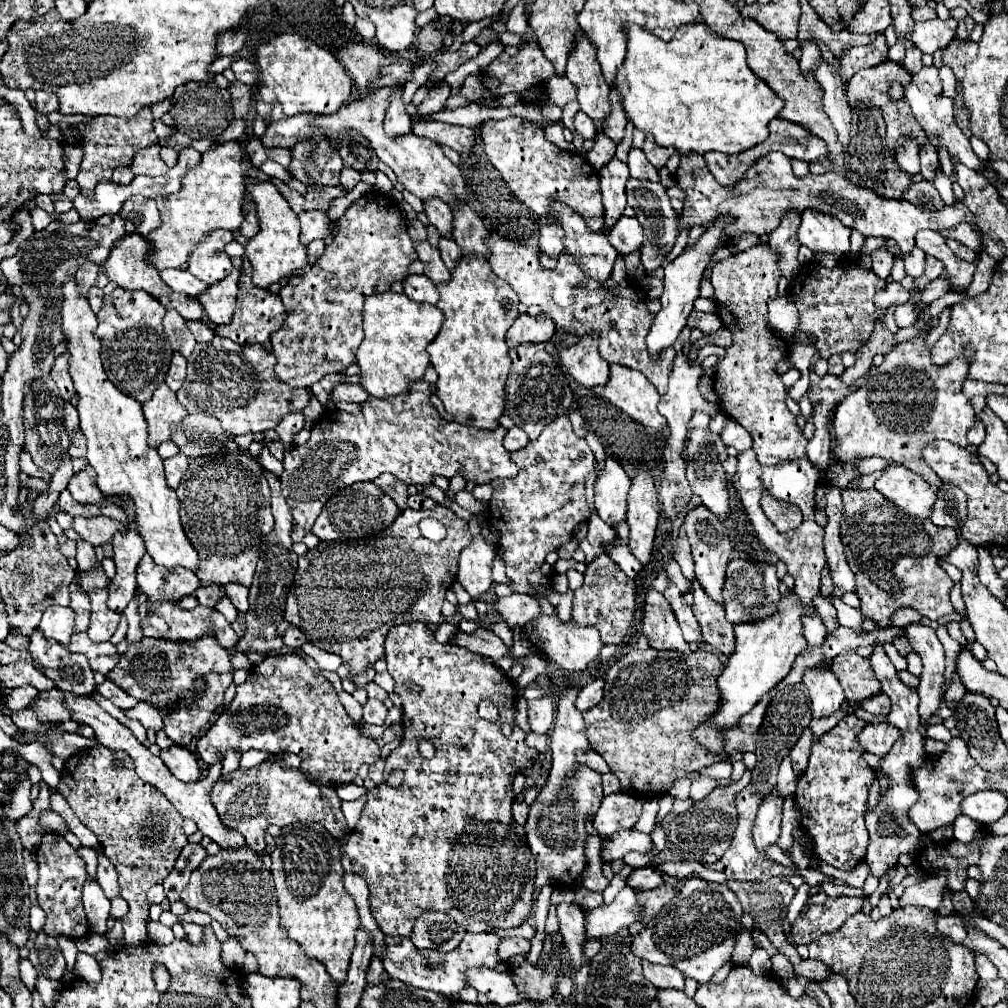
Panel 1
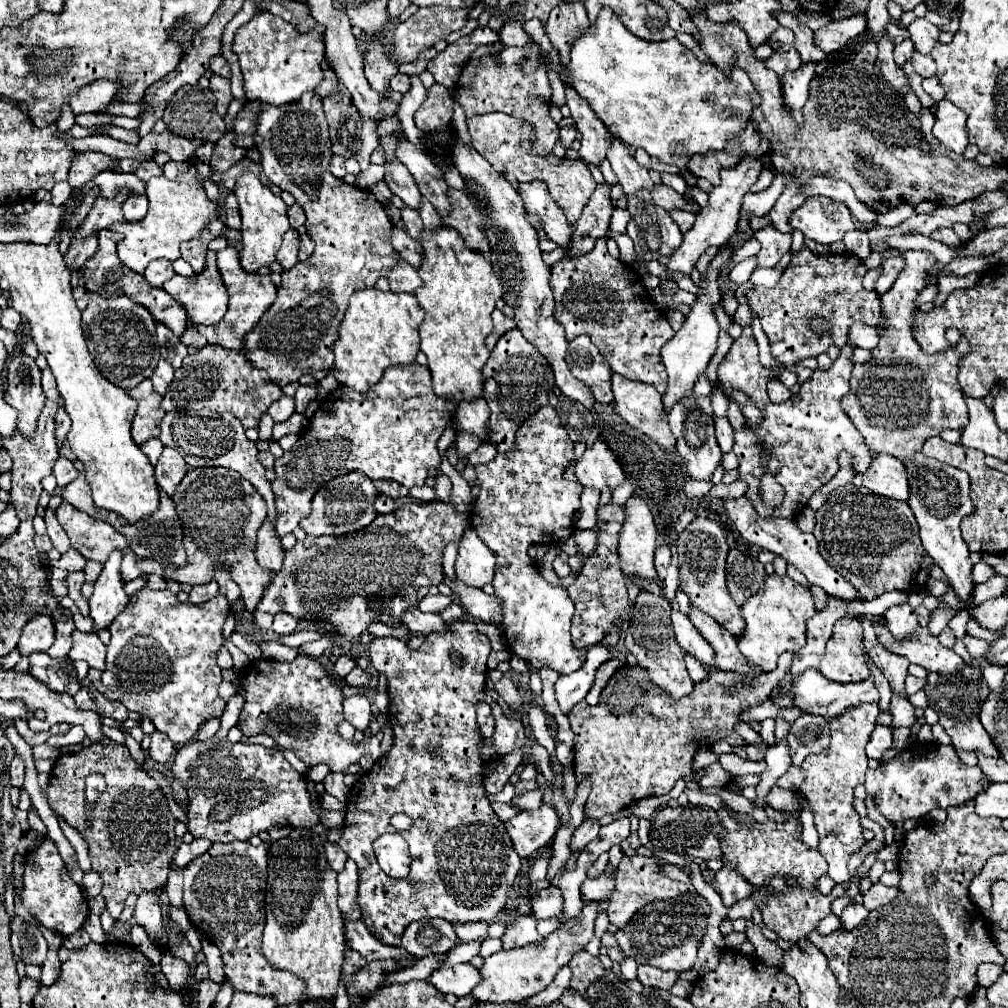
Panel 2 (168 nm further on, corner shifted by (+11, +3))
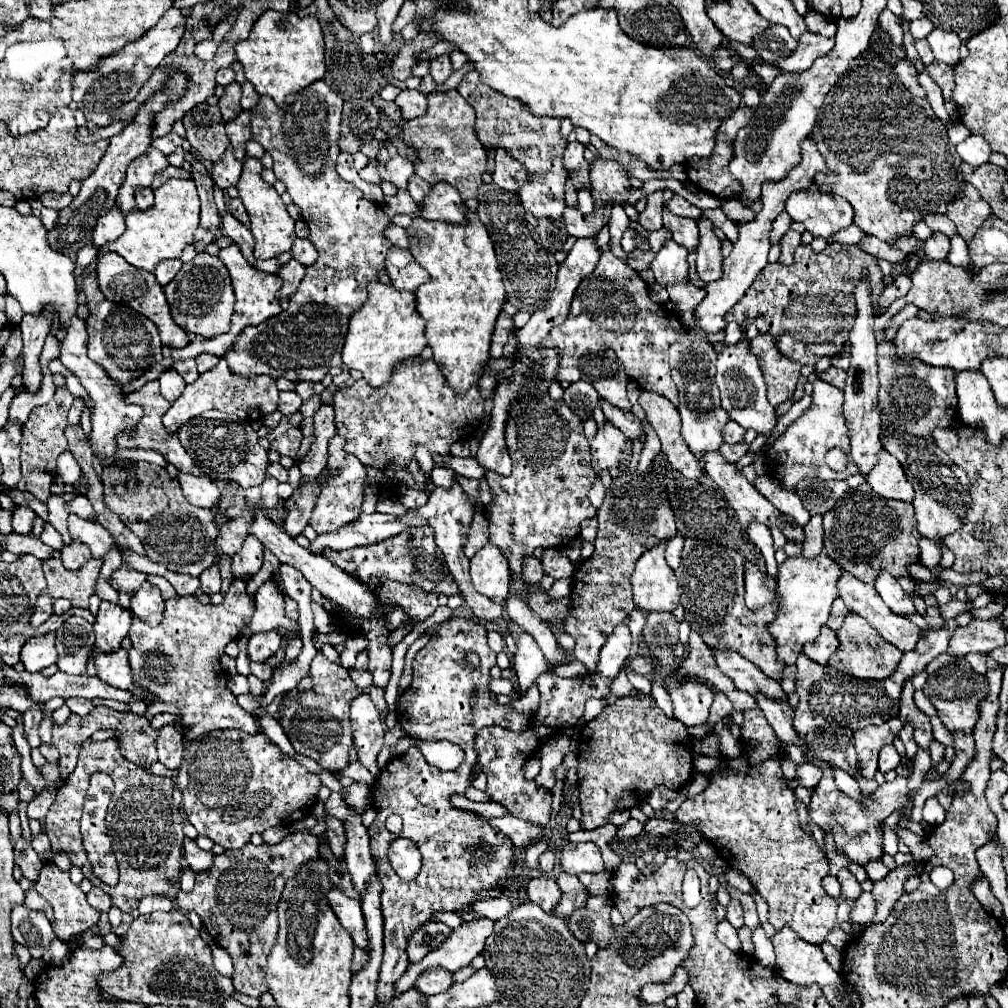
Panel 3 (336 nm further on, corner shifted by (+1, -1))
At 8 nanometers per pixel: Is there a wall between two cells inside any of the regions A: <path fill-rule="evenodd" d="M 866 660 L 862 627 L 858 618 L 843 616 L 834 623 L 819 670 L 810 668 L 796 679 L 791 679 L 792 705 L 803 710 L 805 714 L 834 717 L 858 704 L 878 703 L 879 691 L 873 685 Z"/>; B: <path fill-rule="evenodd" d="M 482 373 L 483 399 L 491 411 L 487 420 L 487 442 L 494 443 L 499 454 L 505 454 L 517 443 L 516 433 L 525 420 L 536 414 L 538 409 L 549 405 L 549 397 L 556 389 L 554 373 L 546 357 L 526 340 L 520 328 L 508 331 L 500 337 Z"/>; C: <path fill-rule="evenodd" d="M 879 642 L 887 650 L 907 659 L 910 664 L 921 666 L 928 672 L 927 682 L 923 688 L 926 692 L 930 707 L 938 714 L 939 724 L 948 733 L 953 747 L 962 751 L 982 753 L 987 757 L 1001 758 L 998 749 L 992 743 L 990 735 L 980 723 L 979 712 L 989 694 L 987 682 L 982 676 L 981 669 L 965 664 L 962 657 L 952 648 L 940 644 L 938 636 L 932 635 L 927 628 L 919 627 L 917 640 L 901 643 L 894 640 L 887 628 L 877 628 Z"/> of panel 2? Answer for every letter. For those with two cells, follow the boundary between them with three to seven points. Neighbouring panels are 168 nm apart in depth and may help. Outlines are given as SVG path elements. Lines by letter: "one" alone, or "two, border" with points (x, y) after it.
A: two, border (819, 669), (827, 678), (835, 682), (857, 682), (870, 678)
B: one
C: two, border (965, 664), (955, 674), (951, 675), (938, 672), (928, 673)

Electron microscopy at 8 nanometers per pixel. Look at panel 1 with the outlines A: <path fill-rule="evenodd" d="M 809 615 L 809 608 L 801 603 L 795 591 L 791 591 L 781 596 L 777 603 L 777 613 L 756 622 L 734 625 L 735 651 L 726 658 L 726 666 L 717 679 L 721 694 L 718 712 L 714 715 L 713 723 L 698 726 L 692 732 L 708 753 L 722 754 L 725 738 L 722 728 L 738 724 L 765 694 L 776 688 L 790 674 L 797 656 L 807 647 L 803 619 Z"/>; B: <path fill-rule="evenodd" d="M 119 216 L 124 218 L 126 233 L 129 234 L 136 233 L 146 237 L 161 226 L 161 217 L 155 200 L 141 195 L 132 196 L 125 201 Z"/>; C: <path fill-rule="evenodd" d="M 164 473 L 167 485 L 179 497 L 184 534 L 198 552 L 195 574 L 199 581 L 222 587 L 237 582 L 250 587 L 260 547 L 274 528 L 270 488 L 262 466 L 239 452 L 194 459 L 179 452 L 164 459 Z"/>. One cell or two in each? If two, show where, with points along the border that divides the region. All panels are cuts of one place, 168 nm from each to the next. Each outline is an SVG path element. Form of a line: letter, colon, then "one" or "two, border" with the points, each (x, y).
A: one
B: one
C: two, border (190, 459), (186, 472), (176, 489)

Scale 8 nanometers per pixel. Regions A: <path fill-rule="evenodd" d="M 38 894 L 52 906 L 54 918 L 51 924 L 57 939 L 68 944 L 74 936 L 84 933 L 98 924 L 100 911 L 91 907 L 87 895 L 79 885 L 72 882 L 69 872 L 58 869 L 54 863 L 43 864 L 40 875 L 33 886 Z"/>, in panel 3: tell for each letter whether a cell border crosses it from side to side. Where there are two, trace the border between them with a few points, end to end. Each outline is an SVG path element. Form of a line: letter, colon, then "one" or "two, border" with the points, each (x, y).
A: one

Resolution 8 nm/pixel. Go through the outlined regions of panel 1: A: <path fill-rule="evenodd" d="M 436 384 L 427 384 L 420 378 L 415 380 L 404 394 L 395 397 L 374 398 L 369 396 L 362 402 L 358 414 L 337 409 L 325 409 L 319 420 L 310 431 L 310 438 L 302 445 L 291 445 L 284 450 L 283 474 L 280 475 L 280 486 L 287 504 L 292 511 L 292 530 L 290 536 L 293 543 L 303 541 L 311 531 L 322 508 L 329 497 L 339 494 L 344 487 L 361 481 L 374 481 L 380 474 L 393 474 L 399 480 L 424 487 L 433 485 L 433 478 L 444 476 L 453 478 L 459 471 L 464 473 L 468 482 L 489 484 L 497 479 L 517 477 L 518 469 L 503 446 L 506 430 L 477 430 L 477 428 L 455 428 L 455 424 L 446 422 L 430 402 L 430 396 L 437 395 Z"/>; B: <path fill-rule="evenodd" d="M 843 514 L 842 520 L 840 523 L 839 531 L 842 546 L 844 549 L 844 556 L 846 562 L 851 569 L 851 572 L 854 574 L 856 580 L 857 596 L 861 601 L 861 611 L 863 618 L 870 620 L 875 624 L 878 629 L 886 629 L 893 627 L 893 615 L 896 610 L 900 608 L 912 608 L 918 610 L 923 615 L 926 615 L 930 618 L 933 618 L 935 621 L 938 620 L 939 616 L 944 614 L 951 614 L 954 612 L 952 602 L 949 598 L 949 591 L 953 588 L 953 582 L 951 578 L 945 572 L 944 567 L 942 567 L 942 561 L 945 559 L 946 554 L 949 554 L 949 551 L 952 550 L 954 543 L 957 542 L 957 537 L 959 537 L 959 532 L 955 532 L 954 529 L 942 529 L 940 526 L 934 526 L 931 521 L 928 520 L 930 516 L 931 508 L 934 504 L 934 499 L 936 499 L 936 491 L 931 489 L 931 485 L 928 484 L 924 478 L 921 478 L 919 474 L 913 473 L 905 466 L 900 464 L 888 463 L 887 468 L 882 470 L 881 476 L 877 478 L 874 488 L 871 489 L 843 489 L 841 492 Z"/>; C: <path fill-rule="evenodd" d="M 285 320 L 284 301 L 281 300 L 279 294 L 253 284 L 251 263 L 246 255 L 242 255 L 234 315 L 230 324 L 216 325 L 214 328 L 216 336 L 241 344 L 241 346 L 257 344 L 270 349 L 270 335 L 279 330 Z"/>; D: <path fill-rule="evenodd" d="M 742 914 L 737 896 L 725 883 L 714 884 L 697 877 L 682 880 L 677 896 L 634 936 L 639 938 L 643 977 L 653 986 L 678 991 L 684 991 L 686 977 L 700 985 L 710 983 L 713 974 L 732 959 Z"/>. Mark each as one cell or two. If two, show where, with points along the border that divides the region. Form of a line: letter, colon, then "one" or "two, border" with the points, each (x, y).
A: one
B: two, border (874, 488), (906, 512), (927, 519)
C: one
D: two, border (642, 961), (647, 960), (653, 963), (672, 965), (685, 977)

